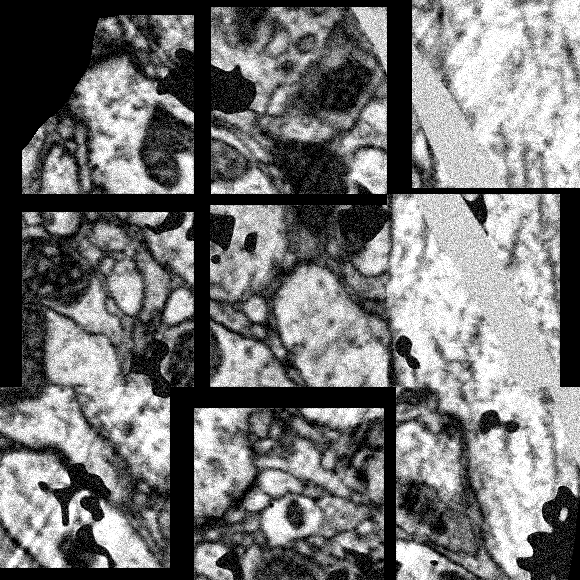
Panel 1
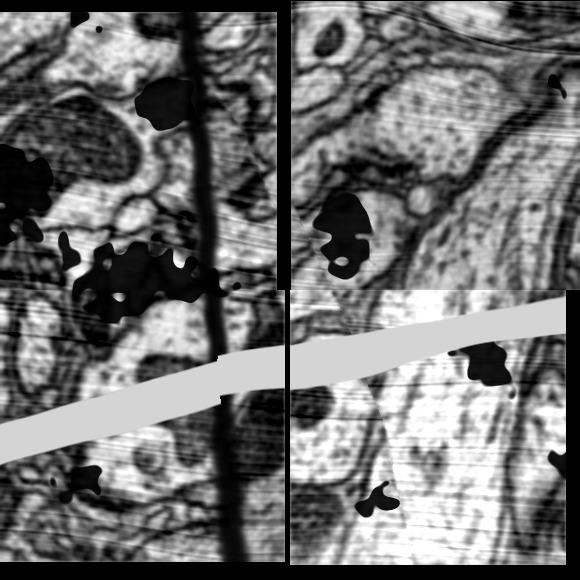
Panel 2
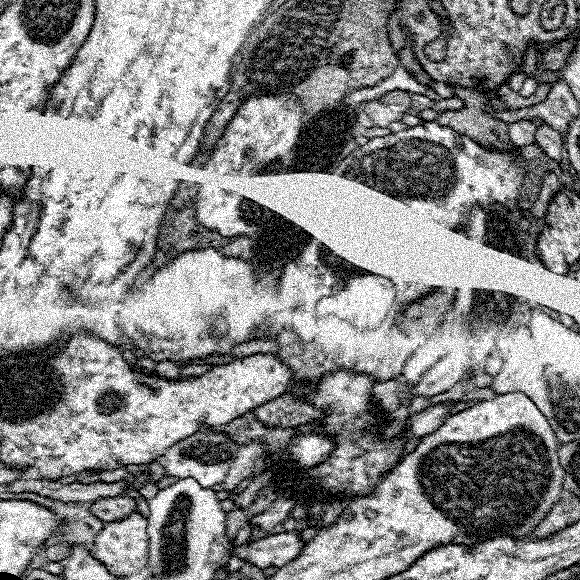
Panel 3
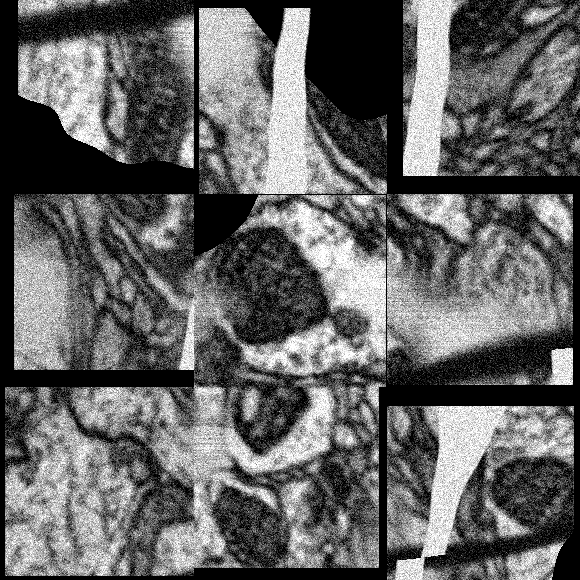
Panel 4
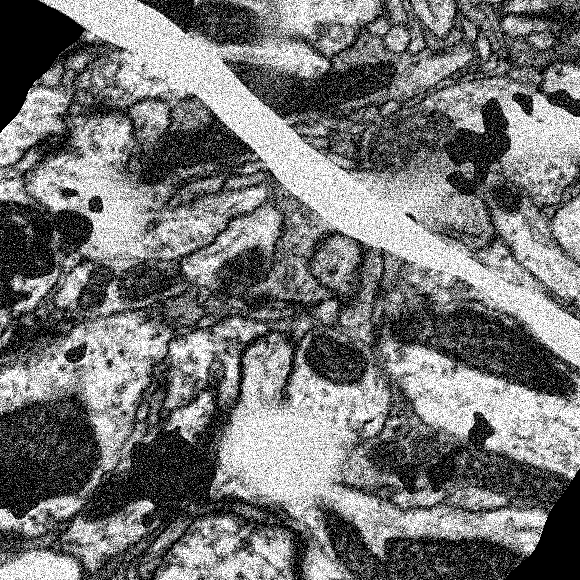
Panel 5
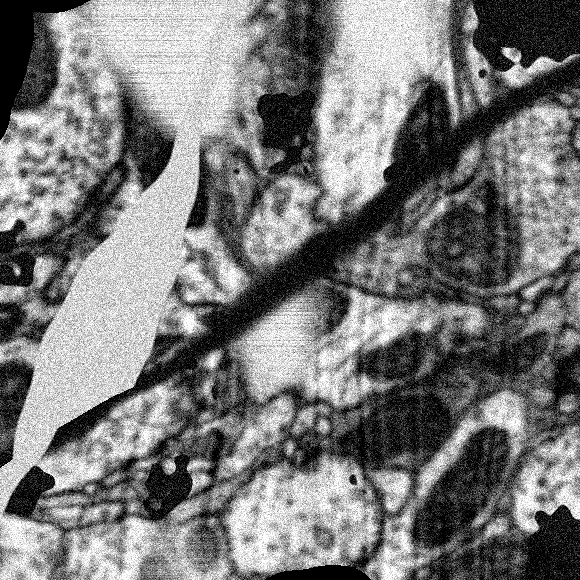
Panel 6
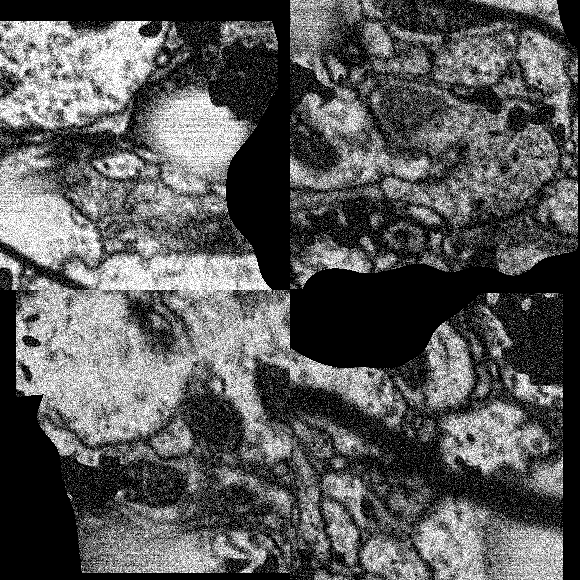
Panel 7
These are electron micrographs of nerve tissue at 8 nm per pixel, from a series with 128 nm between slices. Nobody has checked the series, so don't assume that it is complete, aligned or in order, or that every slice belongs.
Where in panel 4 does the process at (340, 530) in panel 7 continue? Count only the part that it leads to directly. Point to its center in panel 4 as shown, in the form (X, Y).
(208, 391)

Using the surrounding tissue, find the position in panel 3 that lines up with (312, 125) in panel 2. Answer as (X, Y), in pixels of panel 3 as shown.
(220, 436)

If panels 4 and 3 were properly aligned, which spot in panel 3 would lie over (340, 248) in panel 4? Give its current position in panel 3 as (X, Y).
(69, 459)

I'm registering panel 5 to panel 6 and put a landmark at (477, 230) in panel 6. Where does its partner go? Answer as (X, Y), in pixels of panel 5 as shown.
(434, 165)

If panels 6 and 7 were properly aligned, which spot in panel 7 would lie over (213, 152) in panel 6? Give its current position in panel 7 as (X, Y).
(93, 174)

